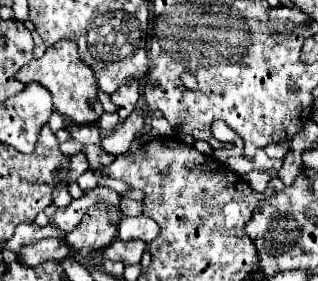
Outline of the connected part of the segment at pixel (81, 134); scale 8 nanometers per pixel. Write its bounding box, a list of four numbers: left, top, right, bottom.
[66,125,102,145]

